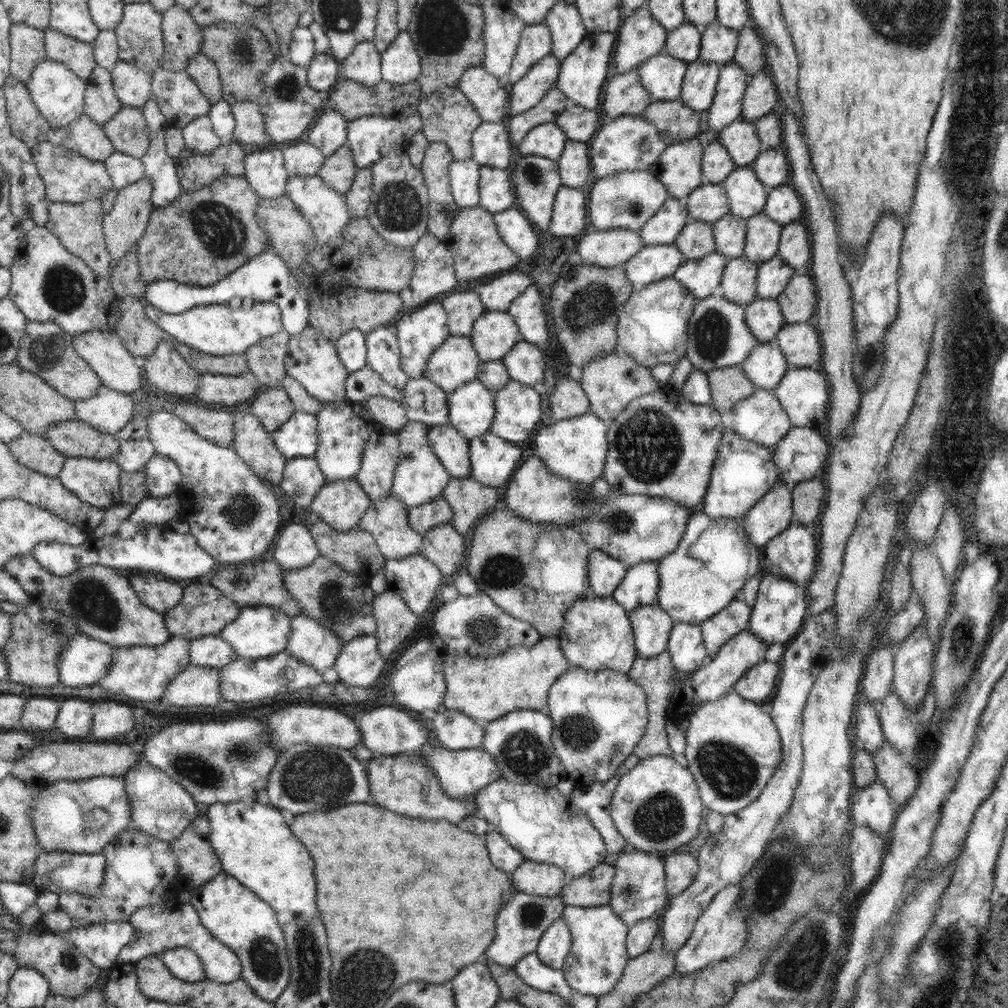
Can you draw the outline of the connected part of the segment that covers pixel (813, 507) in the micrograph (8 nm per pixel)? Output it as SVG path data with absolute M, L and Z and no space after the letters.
M820 480L798 482L792 492L793 520L807 528L819 518L820 508L824 507L824 486Z

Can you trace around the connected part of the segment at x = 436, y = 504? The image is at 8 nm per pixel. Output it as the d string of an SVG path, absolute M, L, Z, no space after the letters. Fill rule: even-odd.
M443 496L408 509L408 524L422 535L436 525L451 522L452 517L452 508Z

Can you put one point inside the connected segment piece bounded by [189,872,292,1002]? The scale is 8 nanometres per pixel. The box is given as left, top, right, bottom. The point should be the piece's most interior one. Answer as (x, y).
(246, 924)

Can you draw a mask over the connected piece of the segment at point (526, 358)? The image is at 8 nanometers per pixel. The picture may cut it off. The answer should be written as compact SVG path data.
M520 340L501 360L510 379L530 387L544 378L544 356L535 345Z

